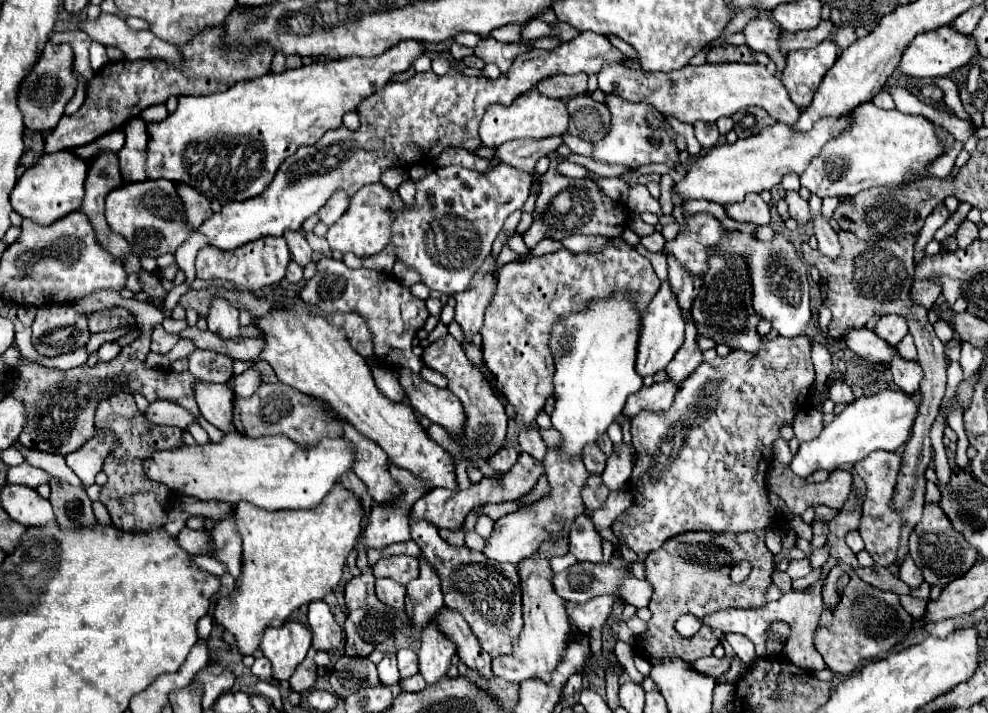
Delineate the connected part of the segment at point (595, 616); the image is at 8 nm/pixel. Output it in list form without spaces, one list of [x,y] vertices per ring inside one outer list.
[[[598,596],[584,604],[566,604],[568,618],[572,624],[590,636],[590,647],[592,654],[604,670],[609,670],[608,661],[602,655],[602,626],[606,624],[616,596]]]

